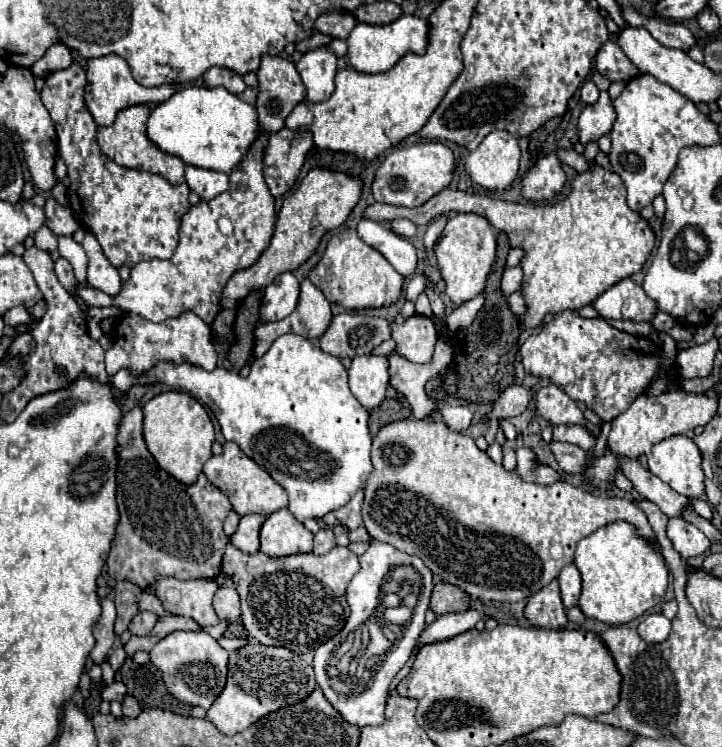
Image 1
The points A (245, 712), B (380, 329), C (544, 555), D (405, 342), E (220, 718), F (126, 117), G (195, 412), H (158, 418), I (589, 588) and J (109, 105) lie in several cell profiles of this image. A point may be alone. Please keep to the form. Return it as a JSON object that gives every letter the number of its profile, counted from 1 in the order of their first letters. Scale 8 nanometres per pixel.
{"A":1,"B":2,"C":3,"D":4,"E":1,"F":5,"G":6,"H":6,"I":7,"J":8}

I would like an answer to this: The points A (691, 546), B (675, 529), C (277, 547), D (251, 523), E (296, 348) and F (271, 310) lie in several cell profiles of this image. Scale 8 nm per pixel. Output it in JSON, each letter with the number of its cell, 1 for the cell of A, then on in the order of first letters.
{"A":1,"B":1,"C":2,"D":3,"E":4,"F":5}

